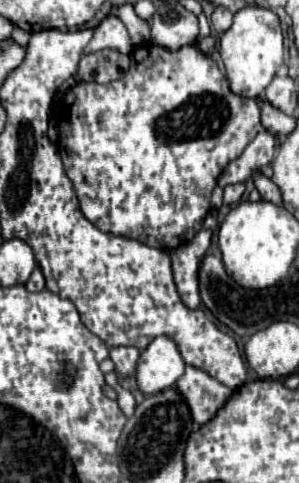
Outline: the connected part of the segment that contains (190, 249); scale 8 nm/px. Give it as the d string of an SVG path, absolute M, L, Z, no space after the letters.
M215 210L205 218L201 232L187 244L171 250L173 258L173 276L181 294L181 300L189 308L197 308L201 304L199 298L199 266L207 254L207 248L211 244L213 230L217 228L217 216Z

